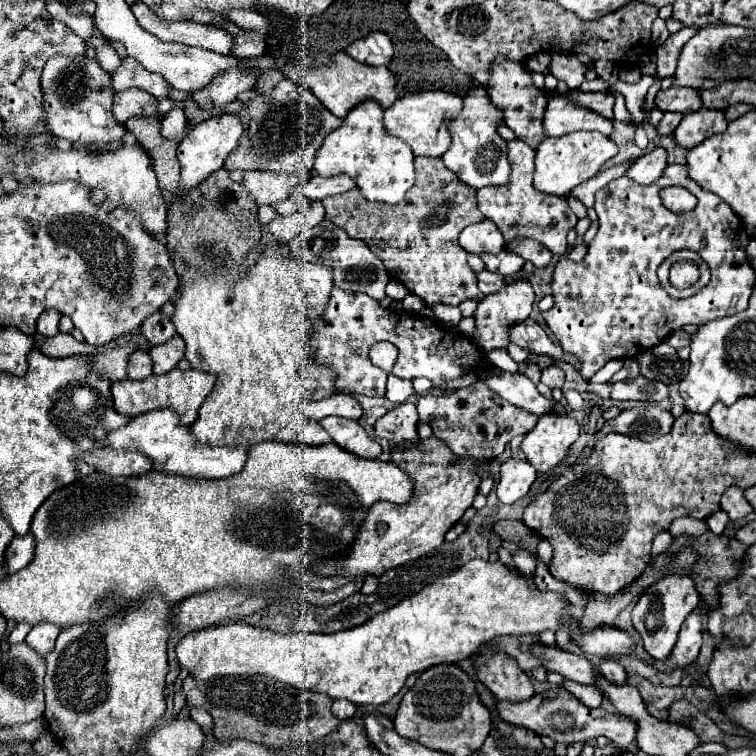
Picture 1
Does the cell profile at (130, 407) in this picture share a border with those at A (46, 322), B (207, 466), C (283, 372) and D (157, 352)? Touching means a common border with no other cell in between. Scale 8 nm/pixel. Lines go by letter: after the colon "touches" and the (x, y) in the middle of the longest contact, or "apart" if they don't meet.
A: apart
B: touches (163, 408)
C: touches (208, 393)
D: touches (165, 372)

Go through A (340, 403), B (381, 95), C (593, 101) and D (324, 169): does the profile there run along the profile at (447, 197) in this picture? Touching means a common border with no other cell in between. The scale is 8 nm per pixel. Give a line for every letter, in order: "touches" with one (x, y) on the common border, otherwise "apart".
A: apart
B: apart
C: apart
D: touches (385, 202)

